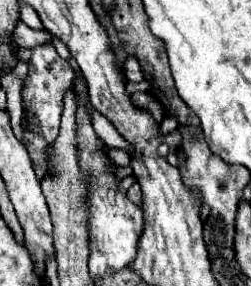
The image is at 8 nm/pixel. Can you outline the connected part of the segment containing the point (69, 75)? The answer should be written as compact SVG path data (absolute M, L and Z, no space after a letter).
M51 42L35 46L31 50L31 60L27 64L29 64L29 74L23 84L23 108L25 108L25 114L29 114L29 116L33 114L37 118L43 138L49 144L53 144L57 138L57 132L59 132L59 118L63 112L63 96L67 92L67 86L73 86L75 72L69 66L69 62L65 62L57 54L57 50Z

